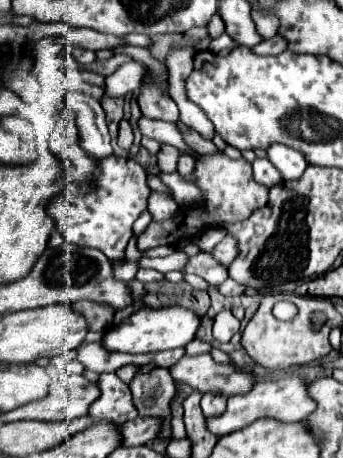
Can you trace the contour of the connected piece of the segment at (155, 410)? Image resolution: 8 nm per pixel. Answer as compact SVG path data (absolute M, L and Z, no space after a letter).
M157 368L151 374L139 374L129 386L139 416L171 416L169 402L175 396L175 384L169 370Z

